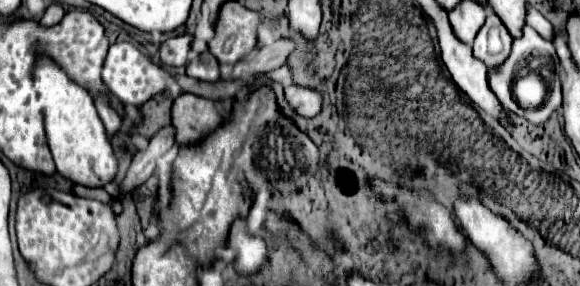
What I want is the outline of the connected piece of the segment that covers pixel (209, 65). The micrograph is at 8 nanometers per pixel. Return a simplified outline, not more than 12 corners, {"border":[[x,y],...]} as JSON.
{"border":[[202,52],[186,64],[186,74],[214,82],[220,78],[218,60]]}

